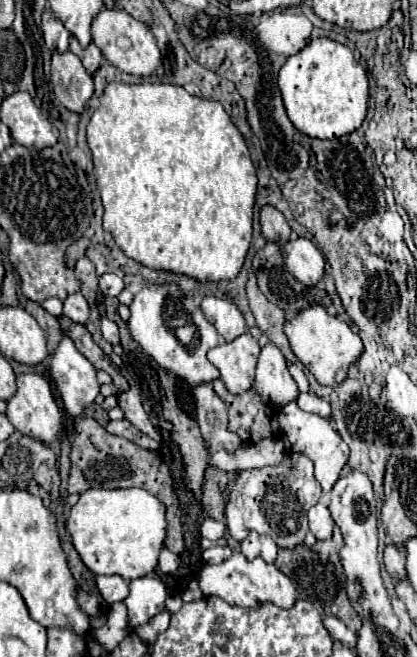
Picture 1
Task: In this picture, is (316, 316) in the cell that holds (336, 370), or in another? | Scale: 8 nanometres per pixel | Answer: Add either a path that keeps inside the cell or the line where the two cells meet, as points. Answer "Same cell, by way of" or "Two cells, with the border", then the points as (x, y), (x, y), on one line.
Same cell, by way of (328, 343)

